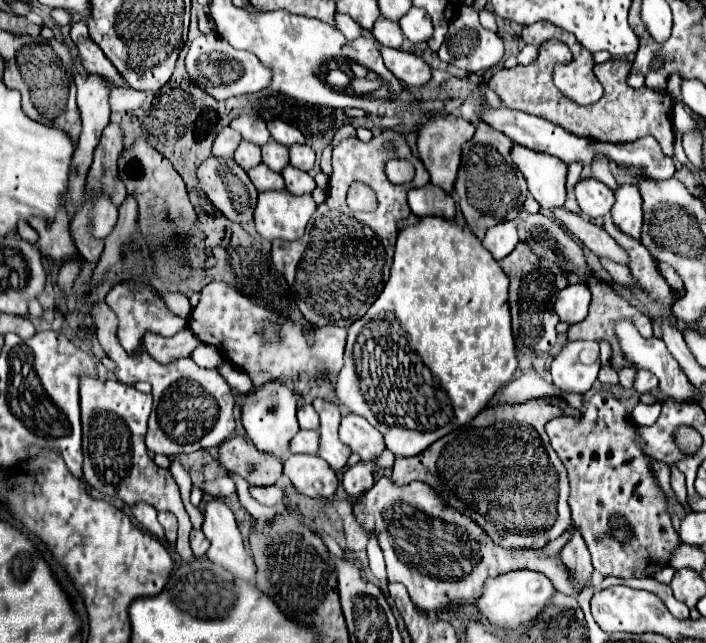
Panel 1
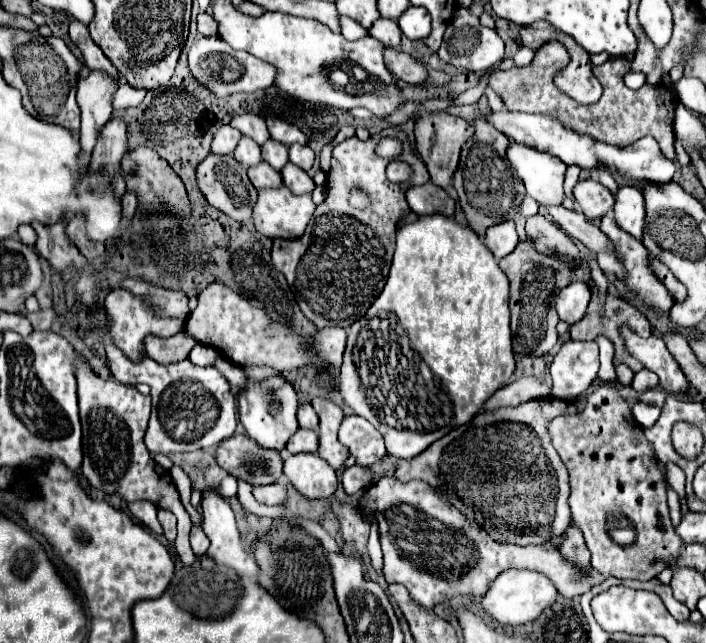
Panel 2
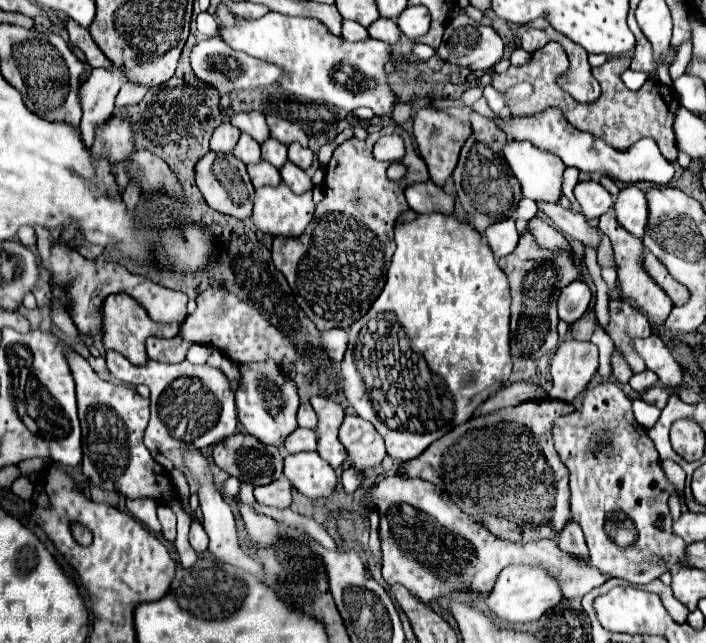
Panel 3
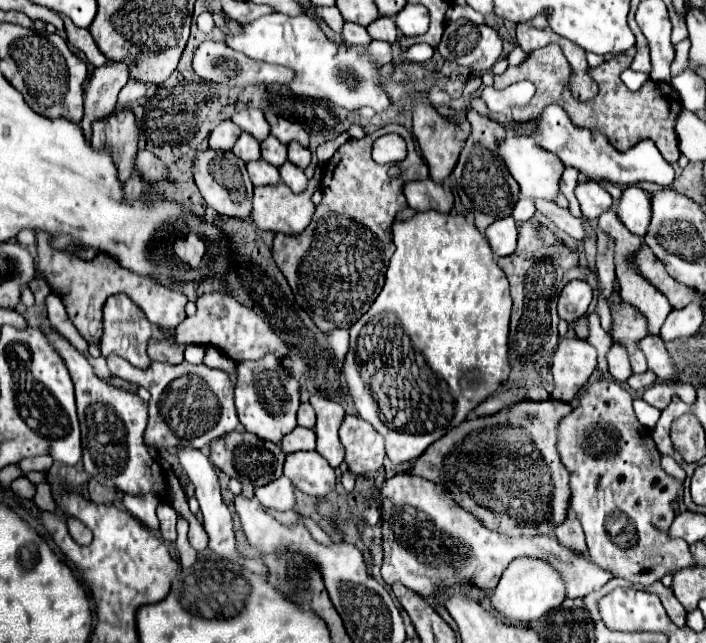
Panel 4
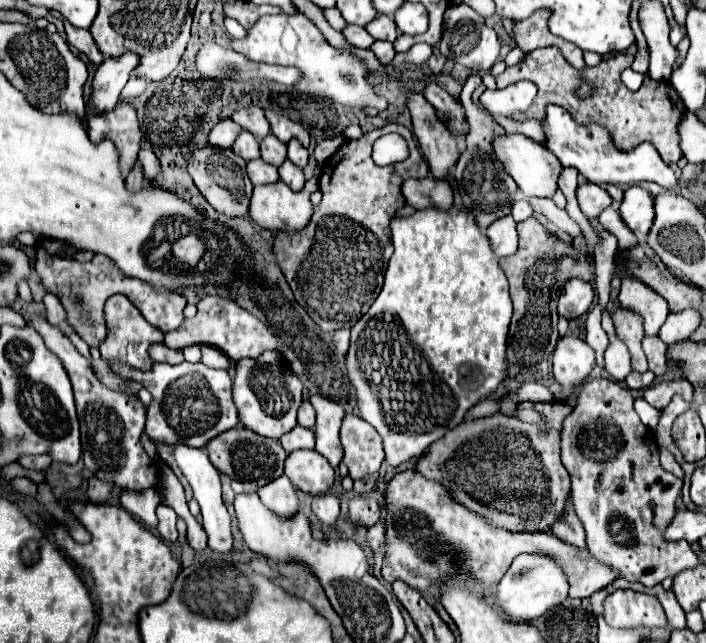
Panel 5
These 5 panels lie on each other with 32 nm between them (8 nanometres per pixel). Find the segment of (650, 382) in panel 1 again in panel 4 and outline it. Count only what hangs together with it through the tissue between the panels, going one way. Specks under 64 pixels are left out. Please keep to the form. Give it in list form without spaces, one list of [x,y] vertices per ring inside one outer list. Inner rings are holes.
[[[647,370],[644,373],[636,374],[633,373],[630,378],[628,378],[628,386],[634,388],[634,390],[646,390],[650,388],[654,382],[656,382],[657,376],[651,371]]]

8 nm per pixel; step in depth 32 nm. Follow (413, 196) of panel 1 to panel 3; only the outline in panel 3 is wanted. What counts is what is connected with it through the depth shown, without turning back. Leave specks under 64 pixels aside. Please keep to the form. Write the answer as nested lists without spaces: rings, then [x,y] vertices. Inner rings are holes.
[[[432,180],[408,186],[406,200],[416,214],[430,214],[430,212],[452,214],[454,212],[454,198],[446,194],[440,186],[436,186]]]

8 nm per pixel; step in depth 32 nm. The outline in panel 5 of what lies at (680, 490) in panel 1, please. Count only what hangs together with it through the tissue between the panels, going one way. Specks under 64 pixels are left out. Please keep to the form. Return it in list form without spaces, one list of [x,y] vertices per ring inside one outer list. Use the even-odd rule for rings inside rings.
[[[660,450],[660,462],[662,462],[662,468],[672,472],[674,476],[678,476],[680,480],[684,478],[684,470],[680,468],[680,464],[674,460],[674,456],[668,452],[668,450]]]

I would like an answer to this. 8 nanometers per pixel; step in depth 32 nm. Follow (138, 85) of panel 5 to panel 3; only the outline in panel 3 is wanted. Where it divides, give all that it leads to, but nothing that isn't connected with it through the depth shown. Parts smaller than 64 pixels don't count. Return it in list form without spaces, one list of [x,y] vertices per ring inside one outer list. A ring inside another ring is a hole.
[[[127,82],[120,88],[120,92],[116,96],[116,108],[124,108],[124,106],[140,103],[147,91],[148,89],[145,86],[132,86],[130,82]]]

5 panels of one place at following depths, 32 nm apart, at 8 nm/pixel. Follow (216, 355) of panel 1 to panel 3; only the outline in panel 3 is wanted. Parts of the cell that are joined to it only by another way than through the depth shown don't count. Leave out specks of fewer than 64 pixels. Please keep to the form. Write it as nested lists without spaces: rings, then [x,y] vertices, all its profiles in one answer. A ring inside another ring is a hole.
[[[194,344],[190,350],[188,350],[188,360],[192,362],[192,364],[206,364],[208,362],[208,356],[212,354],[212,348],[208,348],[208,346],[198,346],[198,344]]]

